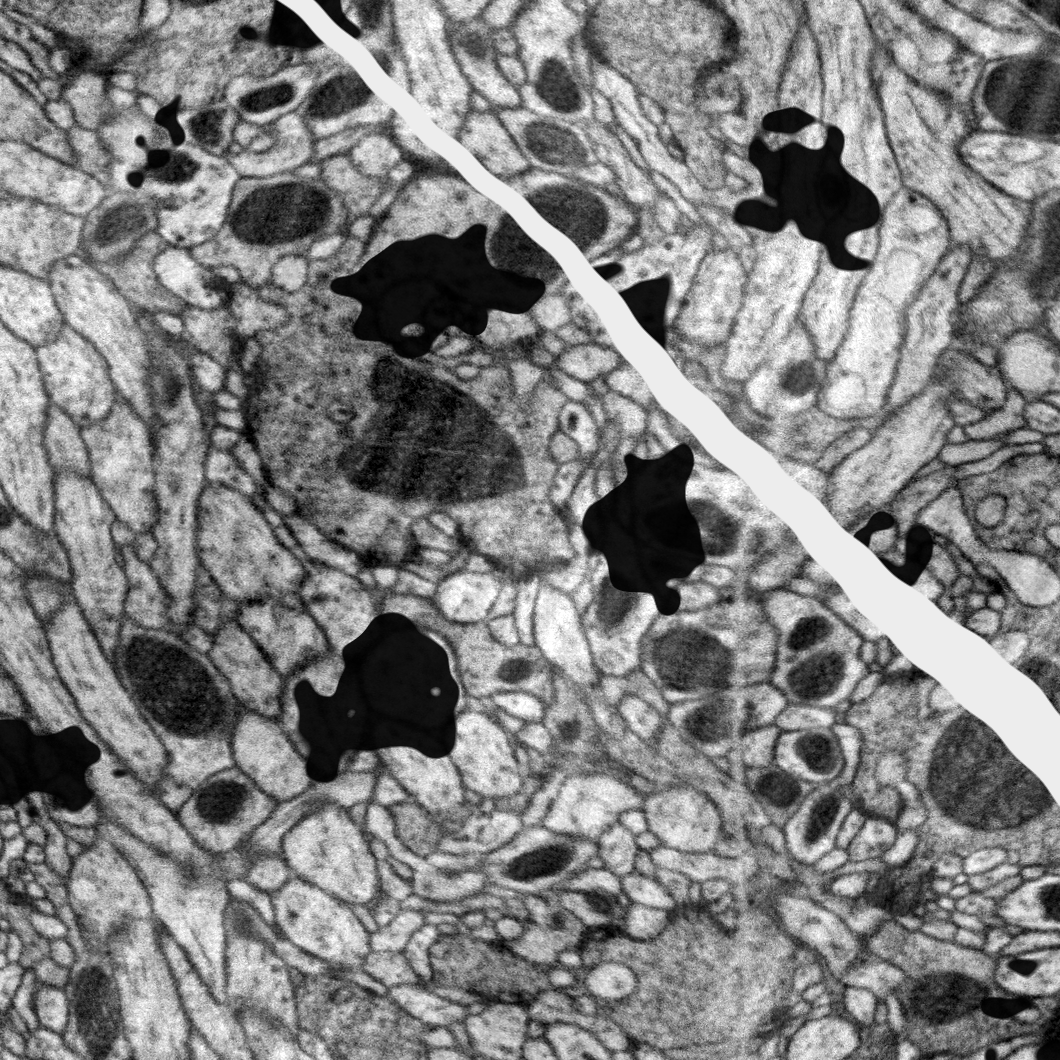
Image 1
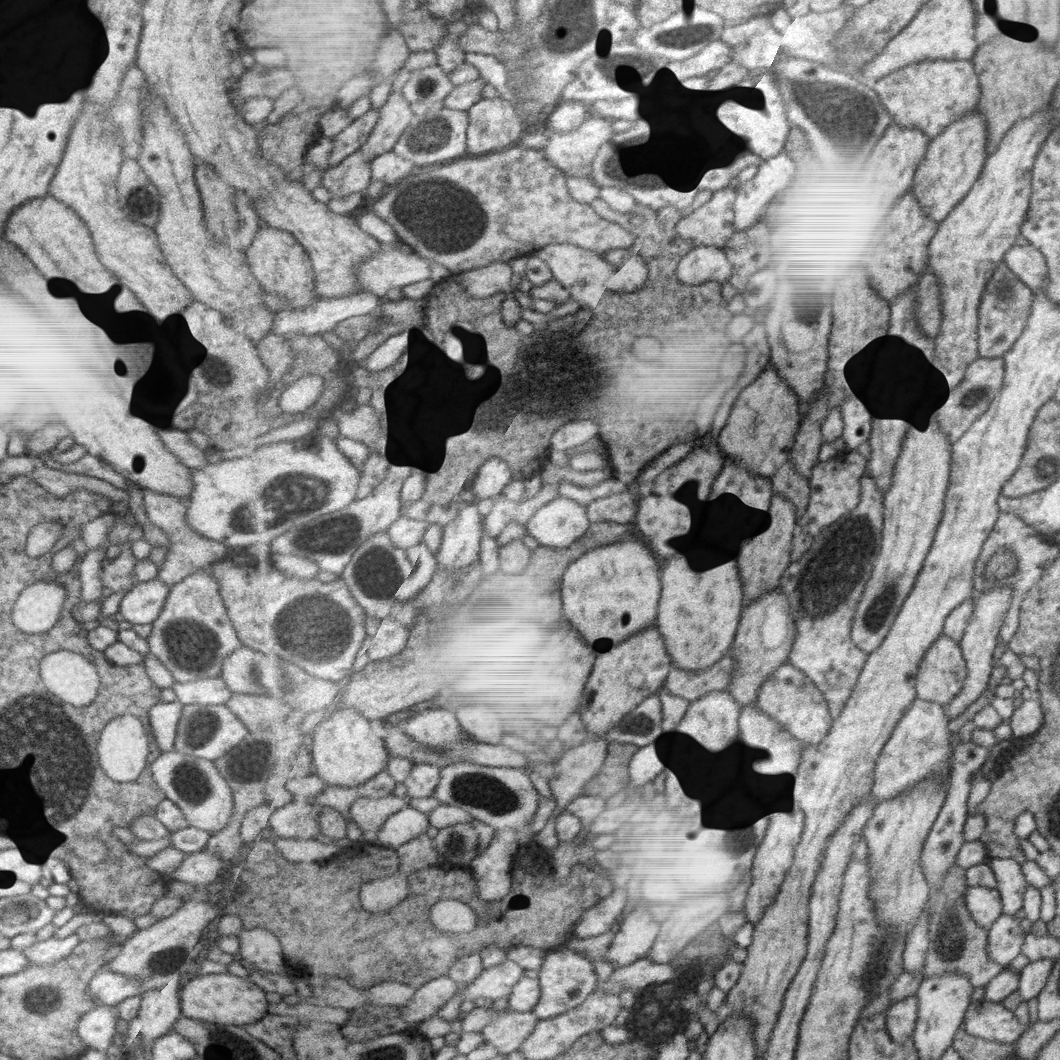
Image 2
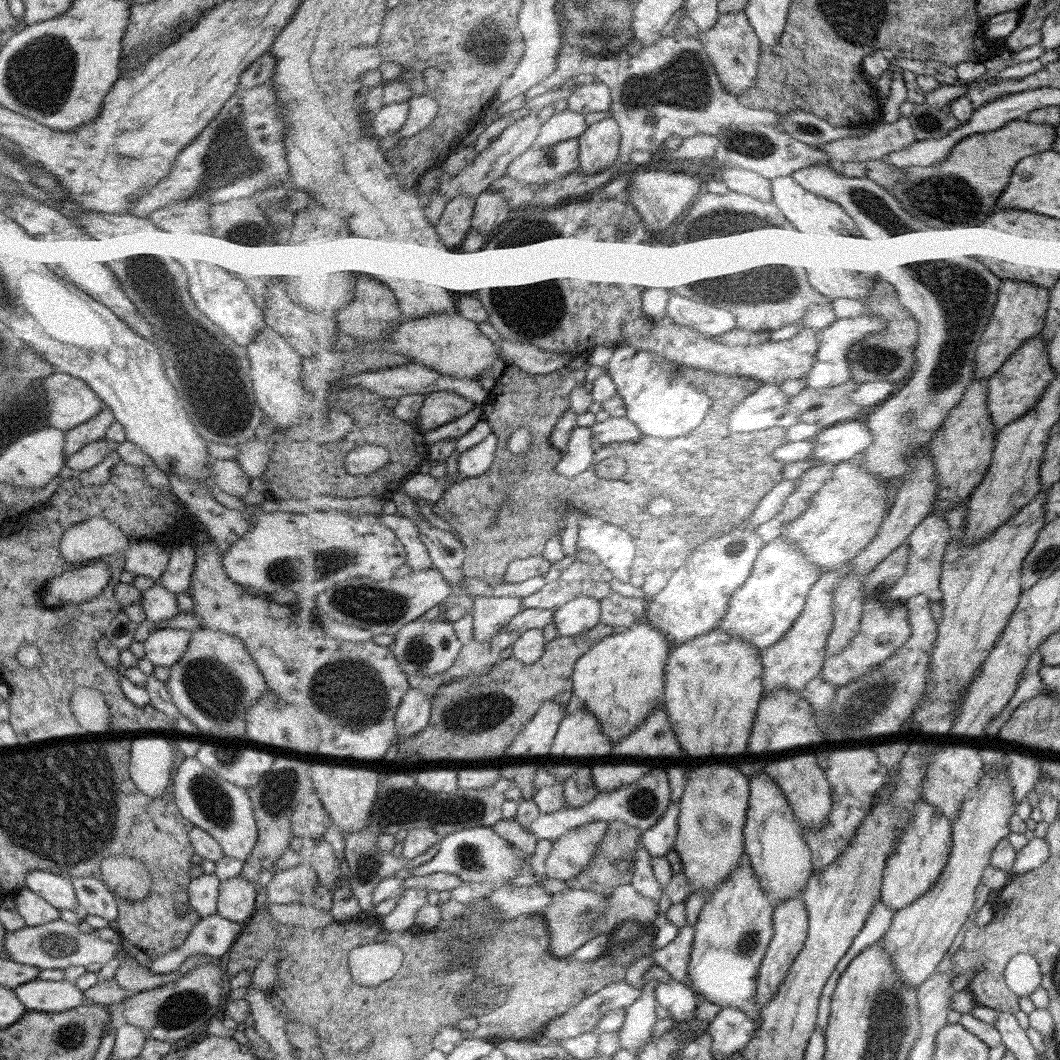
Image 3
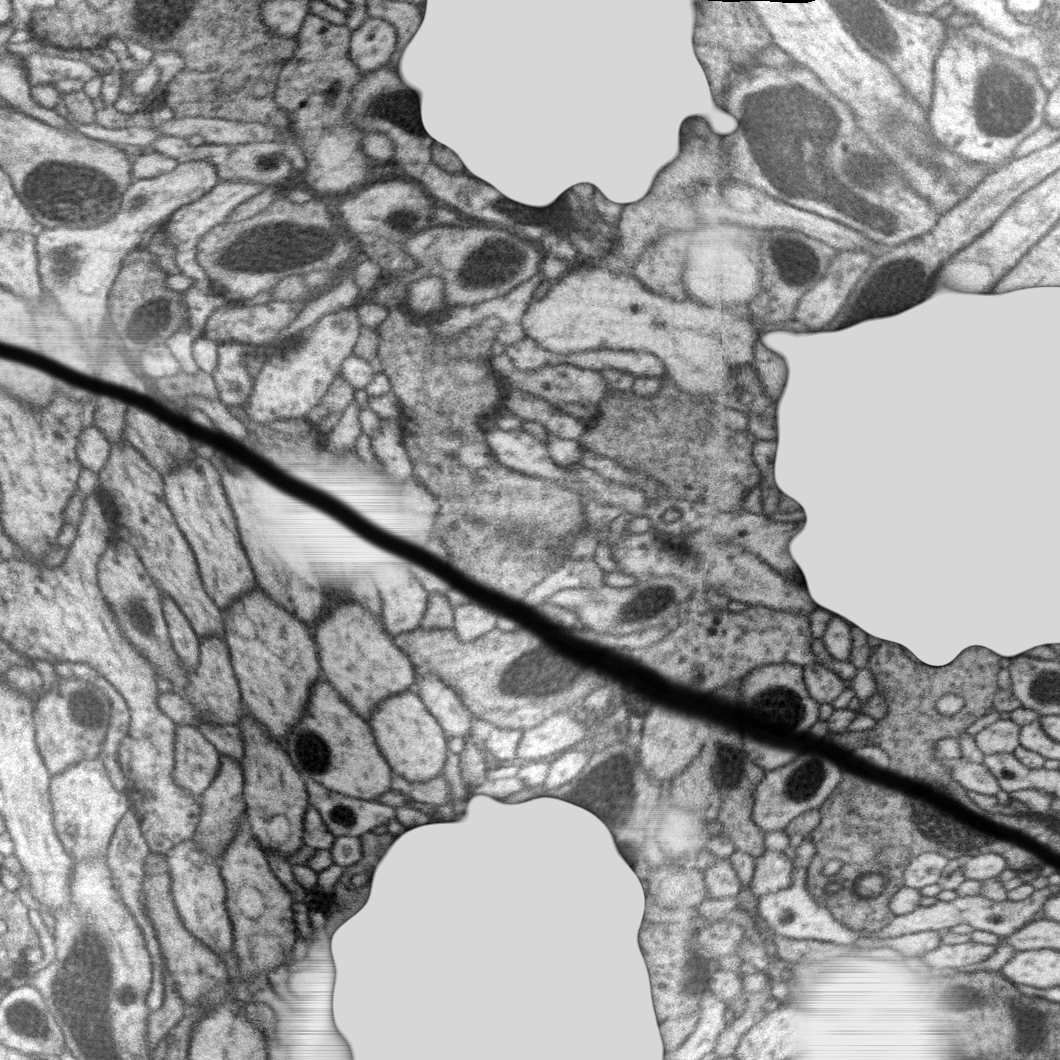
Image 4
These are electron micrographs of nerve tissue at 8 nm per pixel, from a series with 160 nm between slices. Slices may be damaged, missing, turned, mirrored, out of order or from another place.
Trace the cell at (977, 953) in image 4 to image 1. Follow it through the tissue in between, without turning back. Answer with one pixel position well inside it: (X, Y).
(1027, 942)

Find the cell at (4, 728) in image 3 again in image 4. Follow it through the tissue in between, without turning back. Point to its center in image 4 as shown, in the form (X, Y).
(974, 777)

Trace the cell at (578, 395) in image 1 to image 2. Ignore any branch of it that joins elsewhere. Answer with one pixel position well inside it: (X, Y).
(389, 355)

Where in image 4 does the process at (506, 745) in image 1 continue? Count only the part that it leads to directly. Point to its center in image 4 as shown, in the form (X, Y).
(403, 734)

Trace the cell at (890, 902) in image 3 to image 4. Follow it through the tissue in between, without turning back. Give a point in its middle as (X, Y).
(86, 811)

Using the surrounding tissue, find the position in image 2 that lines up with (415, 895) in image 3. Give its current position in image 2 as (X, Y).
(421, 823)

